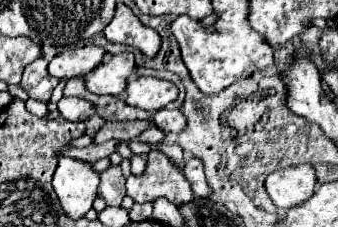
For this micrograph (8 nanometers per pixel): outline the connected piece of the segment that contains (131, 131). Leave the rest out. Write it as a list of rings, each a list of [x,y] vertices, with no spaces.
[[[137,119],[137,121],[123,121],[123,123],[117,123],[117,121],[115,123],[105,123],[97,131],[95,141],[103,143],[107,139],[117,139],[129,142],[135,139],[135,137],[139,137],[149,127],[153,127],[153,123],[151,121],[141,121],[141,119]]]

